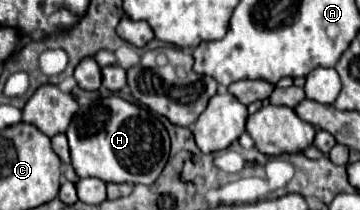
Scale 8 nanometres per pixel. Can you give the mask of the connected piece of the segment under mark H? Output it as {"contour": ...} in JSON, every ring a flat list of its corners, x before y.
{"contour":[[109,96,93,106,81,106,67,128,67,140,71,150,71,162,79,178,99,178,103,182,127,182,127,184,153,184,163,172,169,158,169,134,161,120,147,108,139,108,131,102,123,102,117,96]]}

